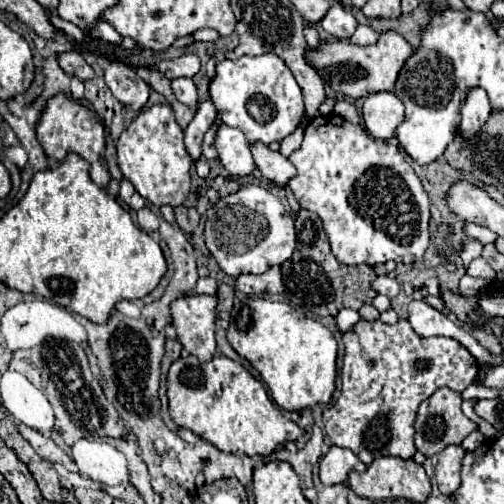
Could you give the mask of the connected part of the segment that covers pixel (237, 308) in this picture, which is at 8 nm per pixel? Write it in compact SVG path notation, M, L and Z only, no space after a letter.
M264 297L236 301L226 331L234 351L248 359L270 387L278 407L300 411L318 403L330 403L336 389L336 351L338 343L328 327L306 317L294 307Z

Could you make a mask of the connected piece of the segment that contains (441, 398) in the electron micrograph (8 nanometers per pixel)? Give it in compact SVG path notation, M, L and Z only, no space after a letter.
M442 387L438 389L436 393L432 393L432 397L428 401L424 401L420 405L420 411L418 411L418 417L416 417L416 423L414 423L414 429L416 429L416 449L420 453L424 453L426 457L432 457L436 453L440 453L446 445L460 445L462 439L466 435L470 435L478 425L472 423L460 409L462 405L462 395L448 389L448 387Z

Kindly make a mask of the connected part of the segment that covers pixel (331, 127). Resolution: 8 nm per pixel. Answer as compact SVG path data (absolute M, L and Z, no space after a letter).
M320 115L314 117L306 131L298 151L290 157L296 167L296 177L288 181L300 207L316 213L322 219L324 231L328 235L332 255L346 265L366 263L374 267L376 263L386 263L388 259L404 265L420 263L428 249L428 195L414 173L414 169L404 161L396 145L374 139L360 125L352 125L338 115Z

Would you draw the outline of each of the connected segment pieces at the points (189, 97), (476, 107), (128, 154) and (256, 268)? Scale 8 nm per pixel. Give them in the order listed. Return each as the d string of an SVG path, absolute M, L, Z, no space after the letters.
M186 77L174 79L172 81L172 89L174 89L174 95L176 95L176 99L180 103L188 105L192 111L198 109L198 89L196 89L192 79L186 79Z
M472 89L468 93L468 99L462 107L462 123L460 123L460 137L464 141L470 141L478 135L482 125L490 117L490 103L484 89Z
M160 103L142 111L120 135L118 165L122 175L136 187L136 191L156 207L178 207L190 195L190 165L192 159L184 149L184 131L174 121L170 105Z
M248 185L228 197L222 197L218 203L214 203L206 211L204 241L206 241L210 255L222 267L222 271L226 271L232 277L238 277L242 273L264 273L274 265L282 265L294 253L296 229L294 229L292 215L284 209L284 205L272 193L268 193L260 185Z

